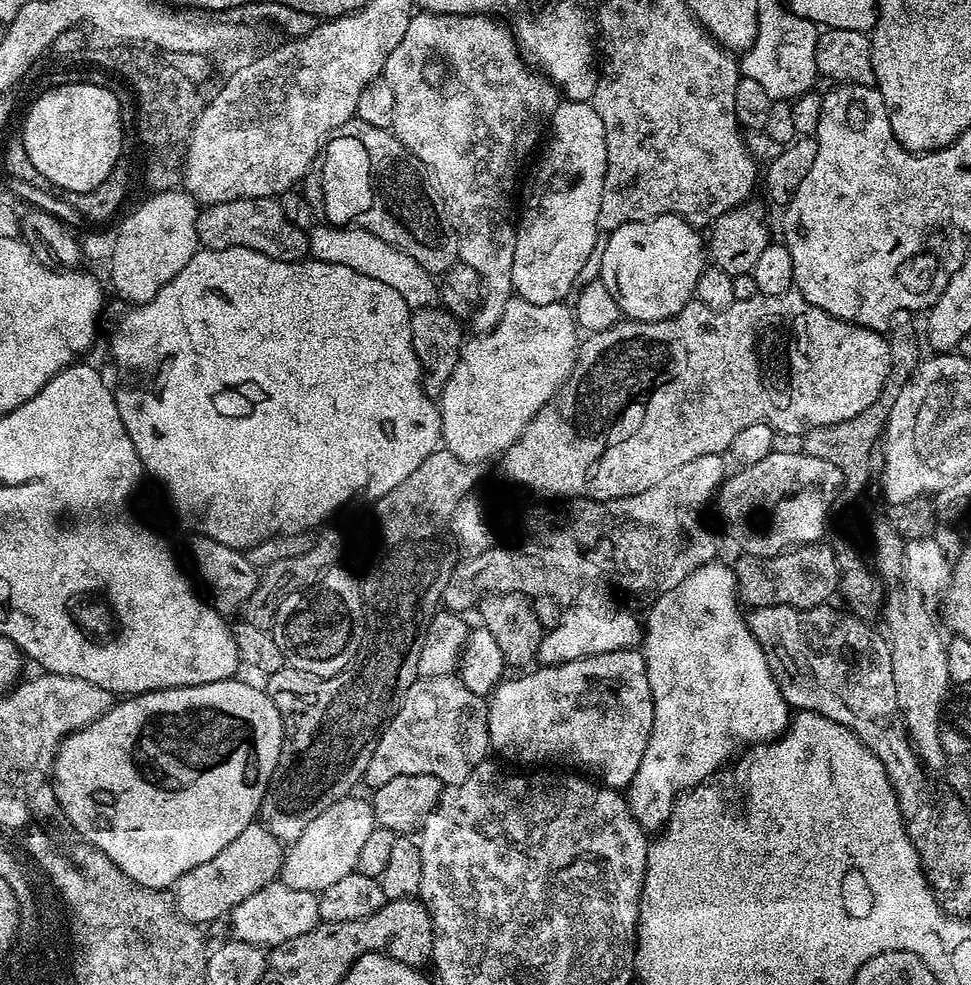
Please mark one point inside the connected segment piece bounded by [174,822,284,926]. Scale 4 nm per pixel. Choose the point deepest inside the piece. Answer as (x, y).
(251, 861)

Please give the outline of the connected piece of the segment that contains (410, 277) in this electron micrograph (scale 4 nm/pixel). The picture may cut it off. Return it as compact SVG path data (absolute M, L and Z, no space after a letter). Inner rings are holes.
M320 222L316 229L308 232L308 250L311 259L350 266L350 270L358 270L358 274L366 274L376 282L391 286L393 290L398 290L398 294L402 294L402 298L406 298L409 308L413 310L429 307L437 299L438 284L433 273L410 258L410 254L390 246L390 242L382 242L382 238L370 234L364 228L337 228L327 222Z

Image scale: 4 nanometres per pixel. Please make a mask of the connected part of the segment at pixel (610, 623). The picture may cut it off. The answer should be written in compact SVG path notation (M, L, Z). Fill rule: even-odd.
M596 596L593 600L584 600L581 604L576 604L573 608L570 606L564 608L564 617L560 619L560 625L554 630L550 630L549 632L544 633L544 637L542 638L542 646L538 646L538 654L536 655L536 660L539 663L544 663L541 665L544 666L567 666L569 664L573 664L576 660L581 660L584 656L597 656L598 654L606 654L607 652L613 652L614 650L626 650L627 648L631 648L633 650L639 649L642 644L642 620L635 616L634 613L631 612L628 608L623 608L622 605L619 604L616 600L611 600L608 596ZM592 628L600 628L600 636L592 636Z

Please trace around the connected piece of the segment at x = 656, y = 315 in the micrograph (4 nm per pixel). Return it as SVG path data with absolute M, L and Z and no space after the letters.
M655 216L652 220L639 220L638 222L630 222L626 226L618 226L618 230L607 233L608 241L606 246L600 249L600 274L598 279L606 286L606 290L610 290L610 294L614 294L614 302L618 302L621 313L627 319L641 320L642 322L658 322L670 318L674 314L678 314L678 310L682 310L682 306L686 306L695 297L696 287L698 286L698 278L702 274L702 270L706 266L706 240L702 235L699 236L697 229L686 223L683 216Z

